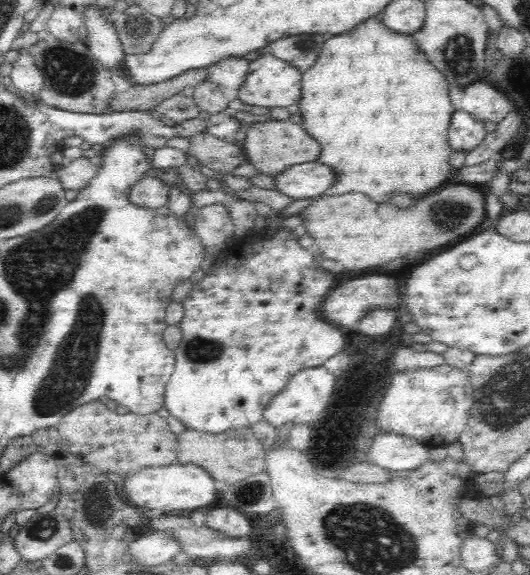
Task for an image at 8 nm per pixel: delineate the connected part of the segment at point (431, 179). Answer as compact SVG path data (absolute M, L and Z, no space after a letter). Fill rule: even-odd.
M374 16L364 20L362 23L353 27L350 31L333 35L330 39L324 41L319 51L319 57L316 63L303 73L302 77L302 94L299 102L299 113L304 120L303 129L315 141L320 143L320 157L316 162L328 165L336 170L336 183L327 189L324 193L326 196L342 195L343 193L363 193L368 195L369 199L374 201L388 201L396 193L410 193L414 197L422 197L430 191L438 189L440 186L449 183L450 177L455 168L448 163L448 158L453 152L448 144L448 131L451 125L452 115L455 107L452 105L451 93L448 89L446 77L438 69L428 62L424 53L416 47L416 42L408 34L397 34L395 31L388 29L382 22L380 16Z

